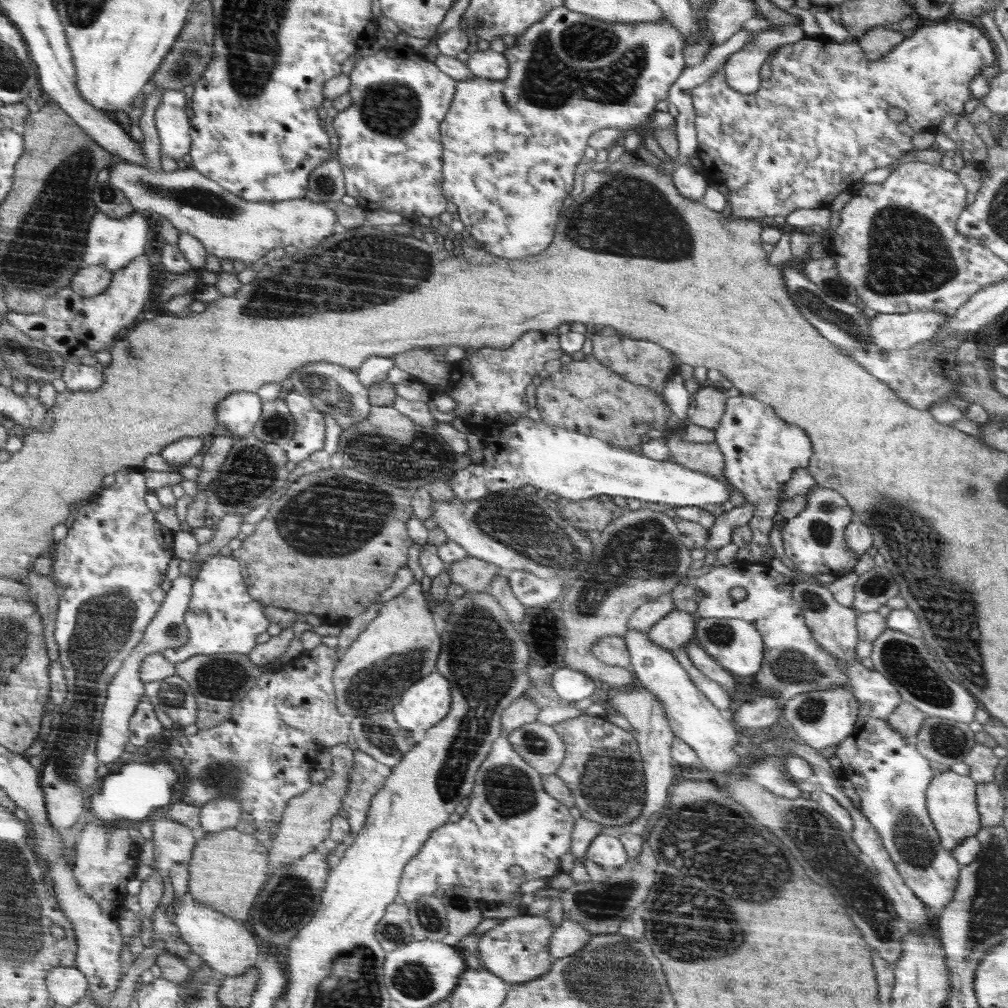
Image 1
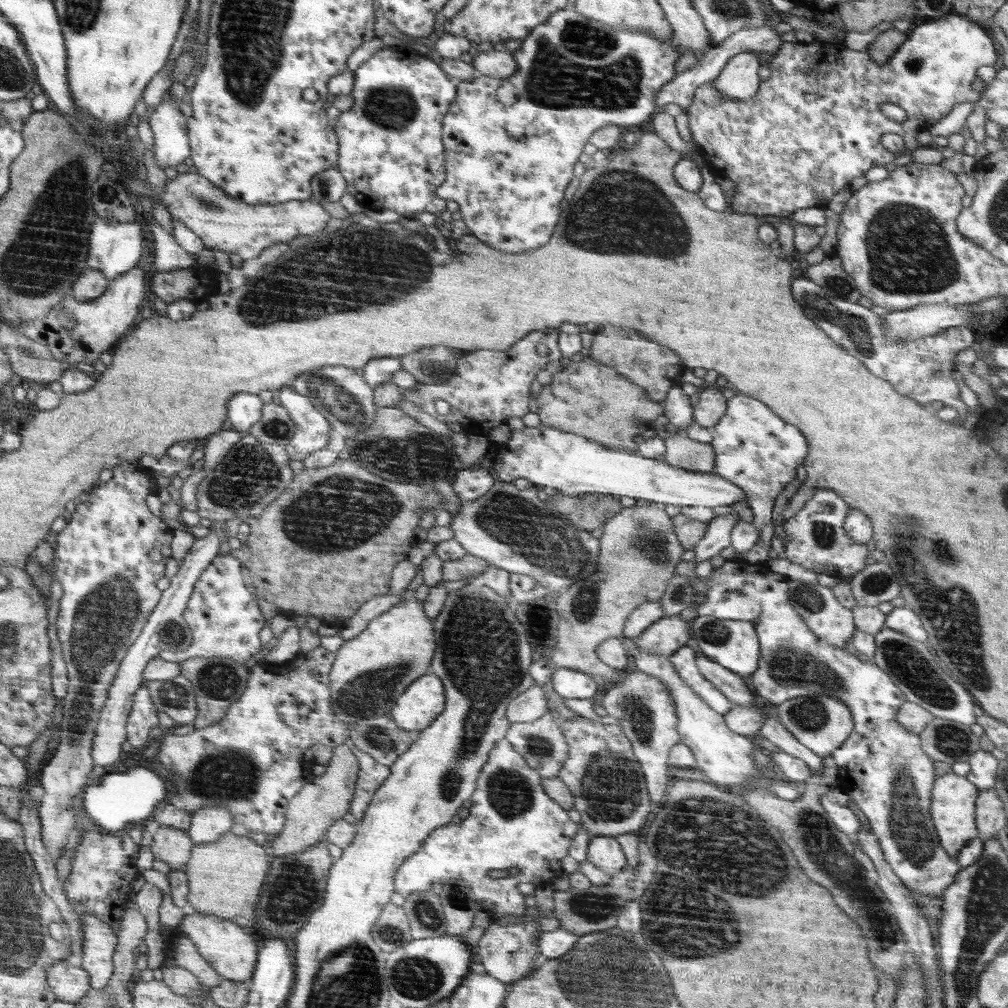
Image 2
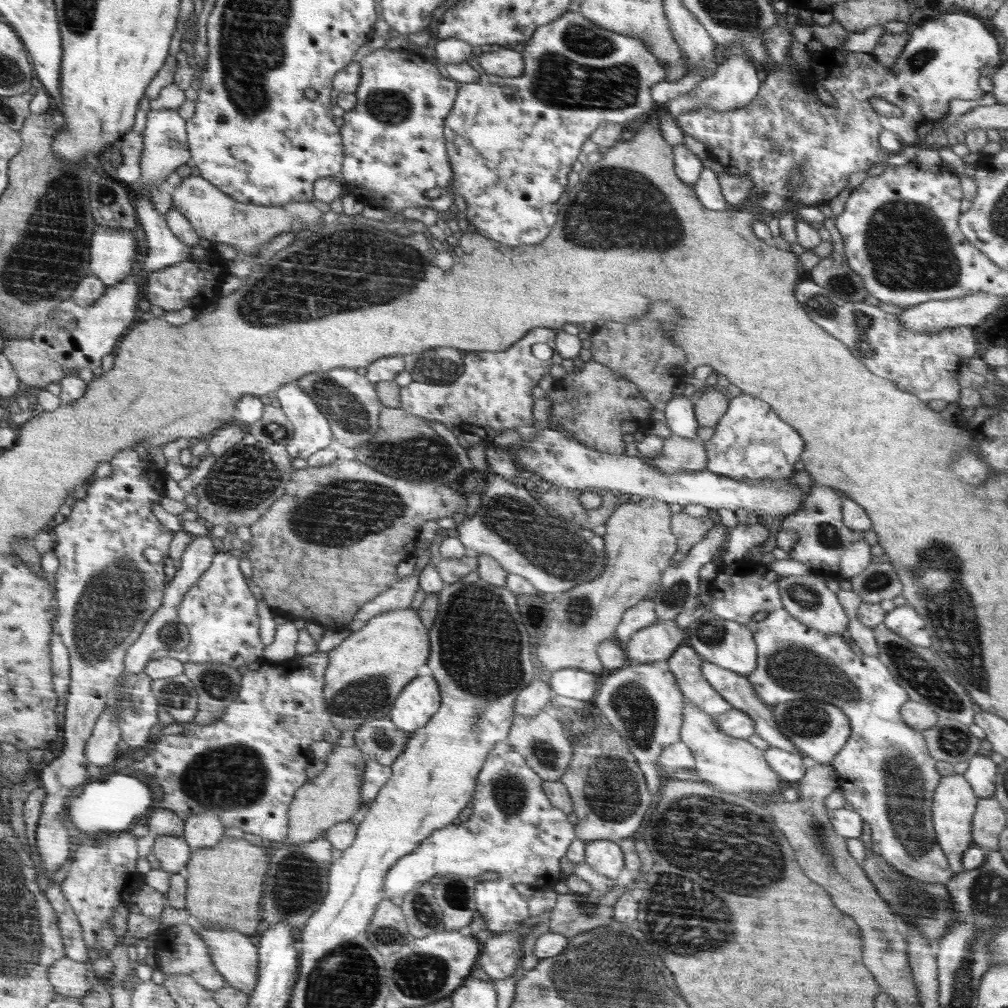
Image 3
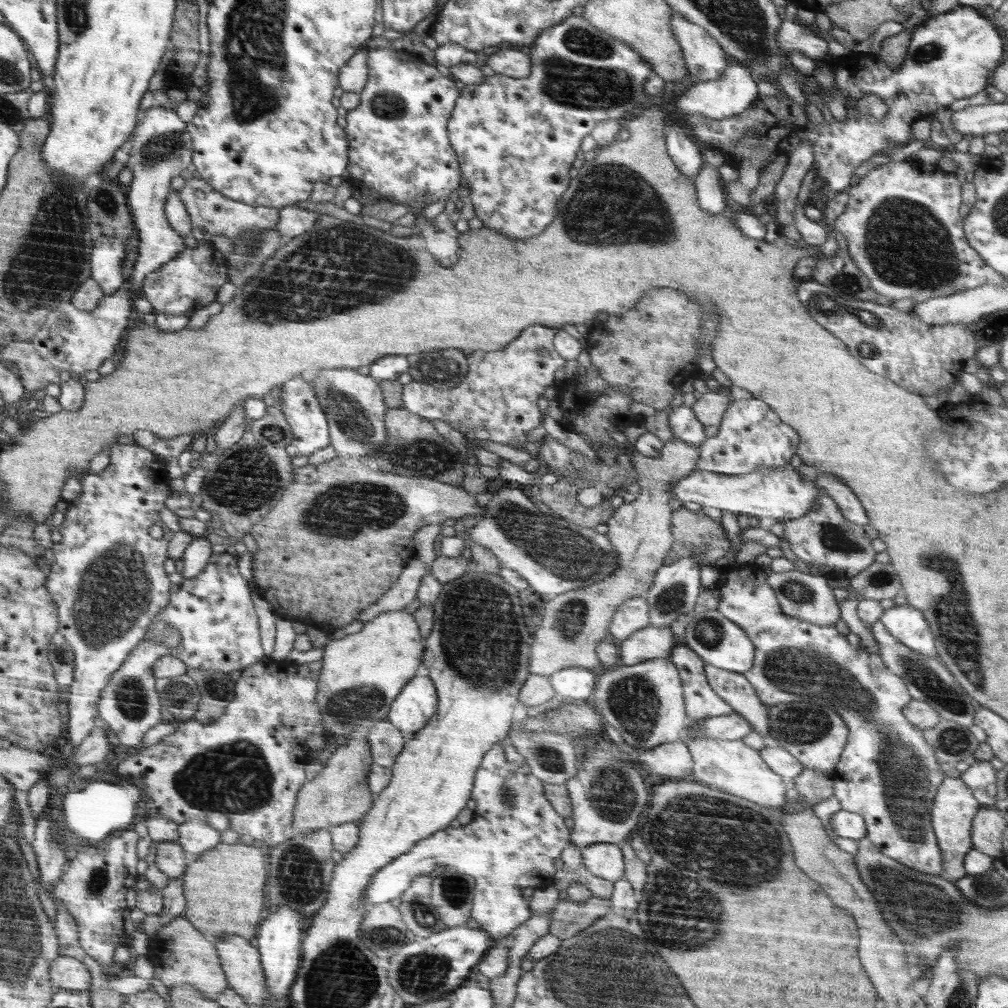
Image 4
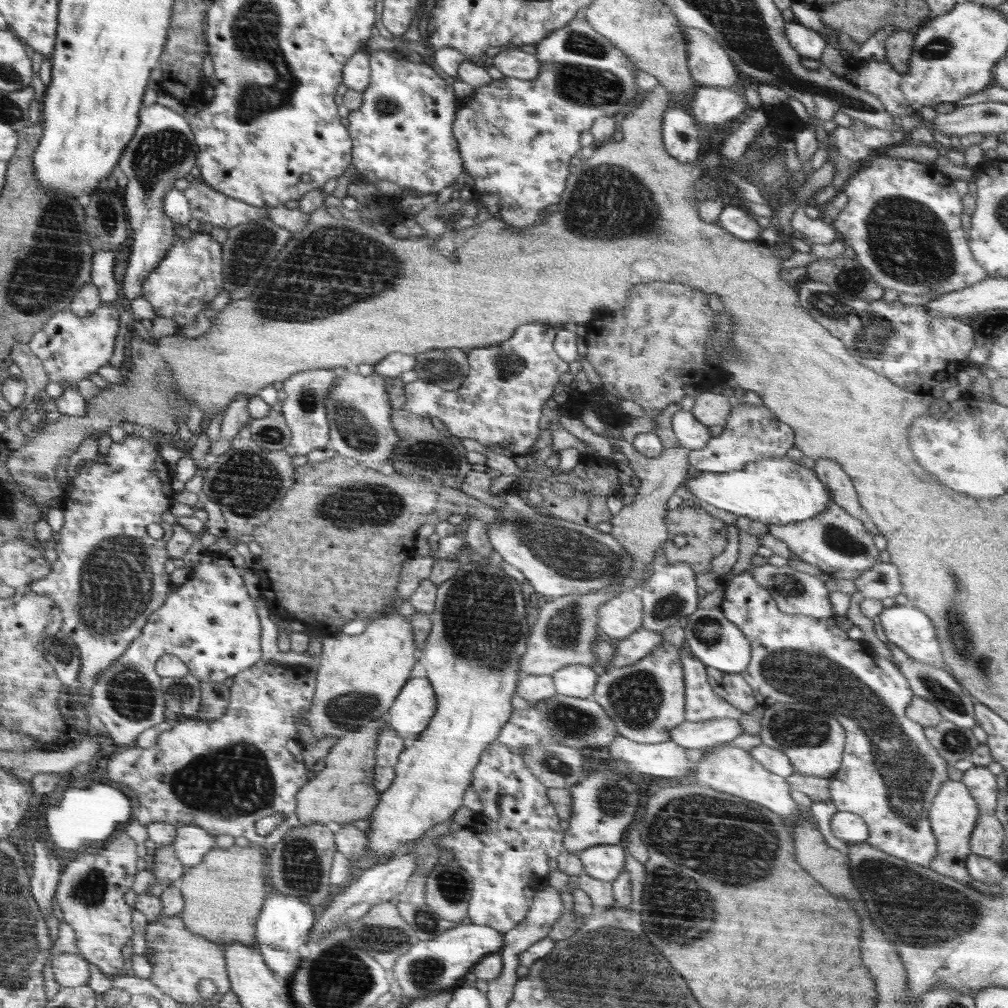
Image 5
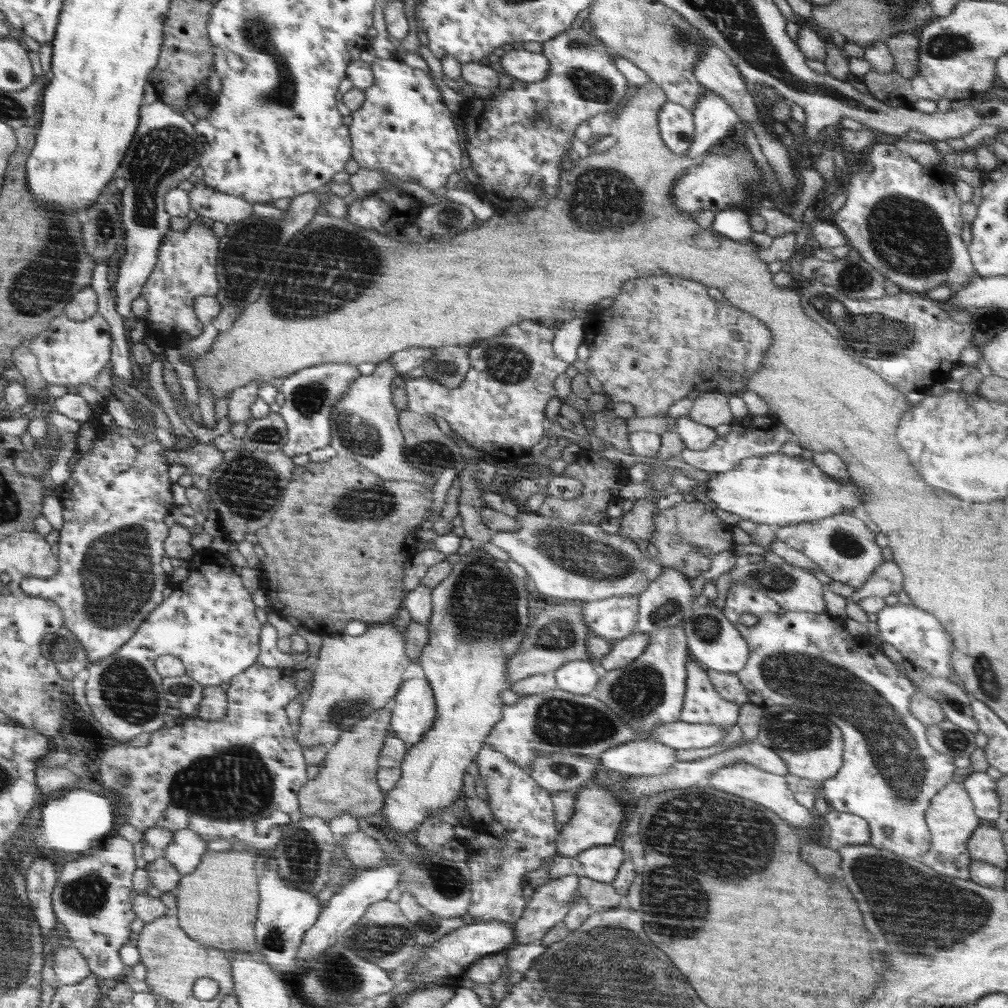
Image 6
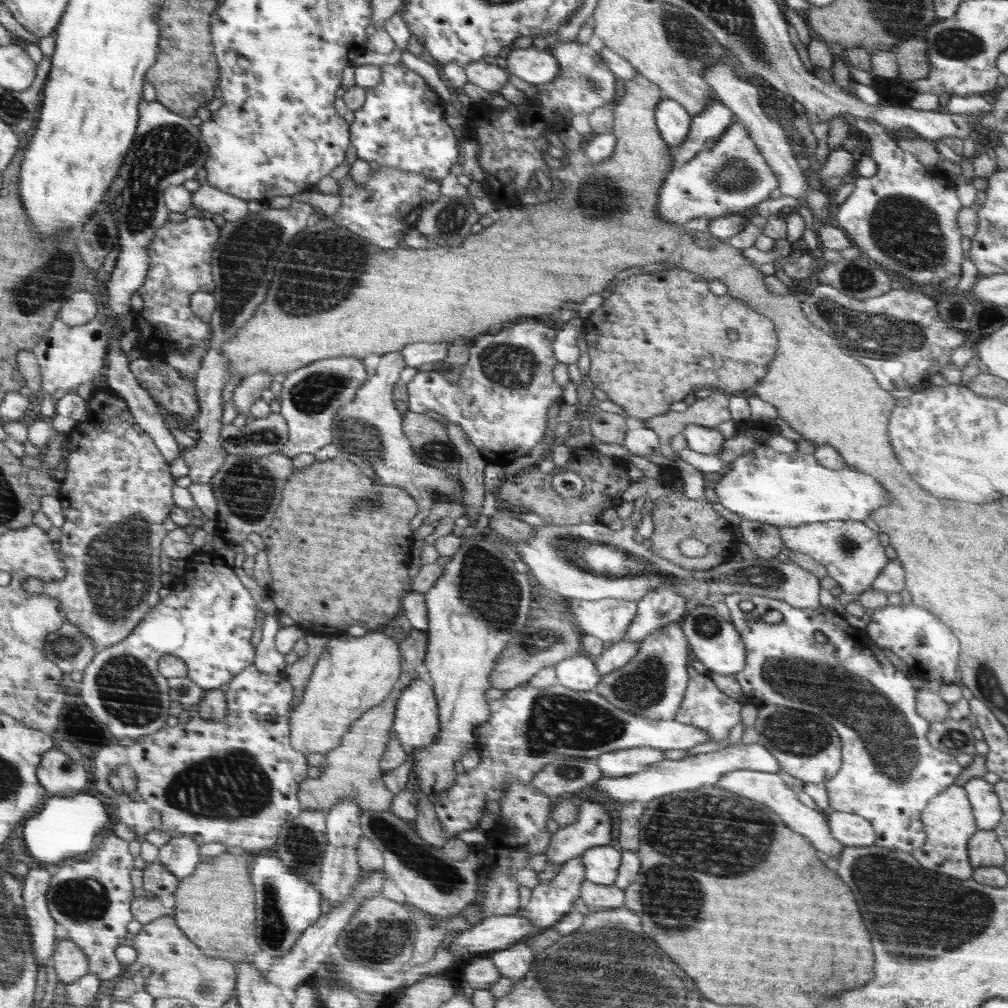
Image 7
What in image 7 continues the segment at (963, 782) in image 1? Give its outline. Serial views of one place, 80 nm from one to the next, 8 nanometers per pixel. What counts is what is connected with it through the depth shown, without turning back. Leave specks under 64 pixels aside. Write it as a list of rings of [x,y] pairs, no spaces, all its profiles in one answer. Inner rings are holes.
[[[954,783],[931,798],[927,802],[921,820],[924,832],[927,834],[926,842],[922,848],[913,850],[910,854],[927,869],[950,877],[970,879],[973,866],[970,864],[967,844],[978,827],[965,788]]]

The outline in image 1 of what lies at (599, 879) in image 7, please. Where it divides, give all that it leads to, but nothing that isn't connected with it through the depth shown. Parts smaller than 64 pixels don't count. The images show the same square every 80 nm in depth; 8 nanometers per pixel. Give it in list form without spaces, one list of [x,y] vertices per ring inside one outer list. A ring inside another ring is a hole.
[[[604,832],[593,838],[583,860],[591,860],[612,872],[629,859],[624,844],[620,844],[620,838]]]

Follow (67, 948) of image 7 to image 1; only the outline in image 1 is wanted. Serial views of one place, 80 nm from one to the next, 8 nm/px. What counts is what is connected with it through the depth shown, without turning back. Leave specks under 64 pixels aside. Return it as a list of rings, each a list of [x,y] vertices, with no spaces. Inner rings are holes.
[[[60,966],[50,974],[50,994],[56,1004],[71,1007],[88,994],[89,981],[75,966]]]

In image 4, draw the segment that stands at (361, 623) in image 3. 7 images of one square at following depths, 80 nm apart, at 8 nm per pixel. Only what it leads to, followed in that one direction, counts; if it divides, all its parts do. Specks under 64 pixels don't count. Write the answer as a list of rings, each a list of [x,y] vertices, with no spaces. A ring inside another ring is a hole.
[[[414,558],[406,566],[405,573],[402,574],[400,580],[388,592],[383,594],[384,596],[380,601],[362,612],[357,620],[365,623],[386,612],[403,611],[406,606],[416,599],[422,578],[428,572],[431,572],[431,564],[422,563],[417,558]]]

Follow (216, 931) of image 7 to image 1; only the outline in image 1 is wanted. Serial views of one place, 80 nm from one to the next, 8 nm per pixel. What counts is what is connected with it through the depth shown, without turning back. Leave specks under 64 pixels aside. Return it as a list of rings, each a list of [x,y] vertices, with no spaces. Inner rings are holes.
[[[229,828],[197,838],[189,866],[189,890],[197,903],[210,905],[222,914],[239,921],[248,918],[248,912],[268,880],[268,850],[254,835]]]

